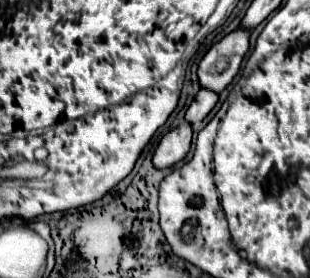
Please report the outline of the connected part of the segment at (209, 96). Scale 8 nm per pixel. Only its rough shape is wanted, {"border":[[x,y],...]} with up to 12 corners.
{"border":[[201,87],[185,119],[189,123],[205,119],[217,105],[219,95]]}

